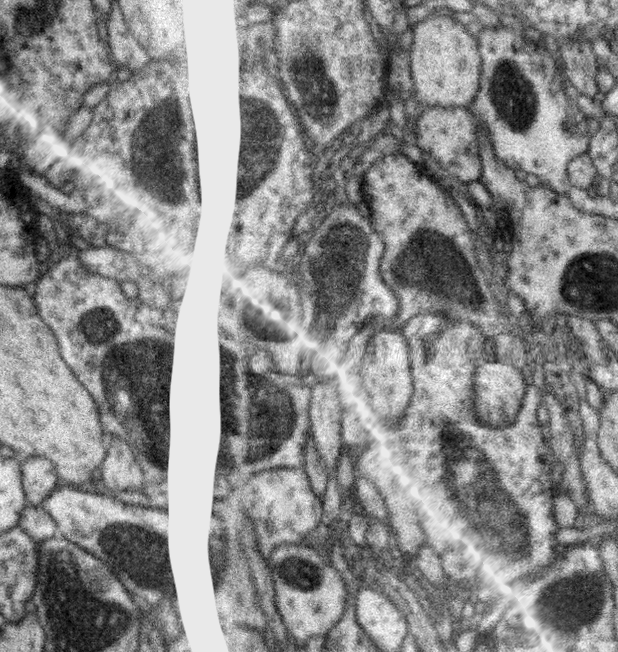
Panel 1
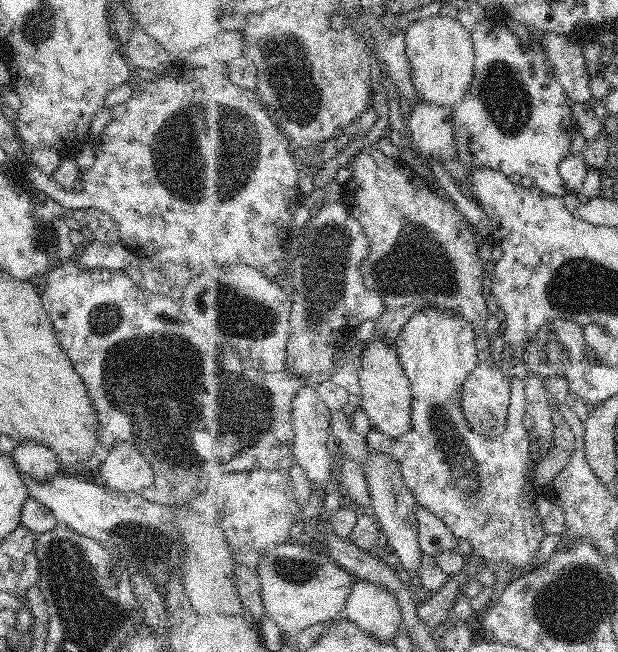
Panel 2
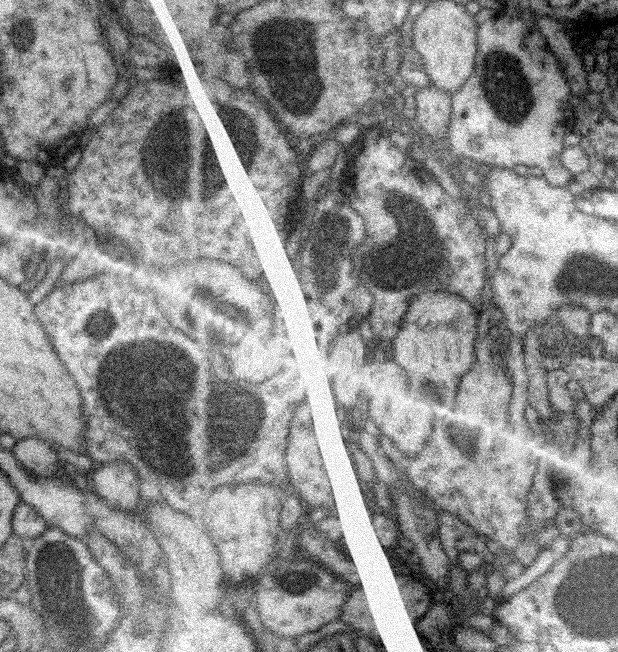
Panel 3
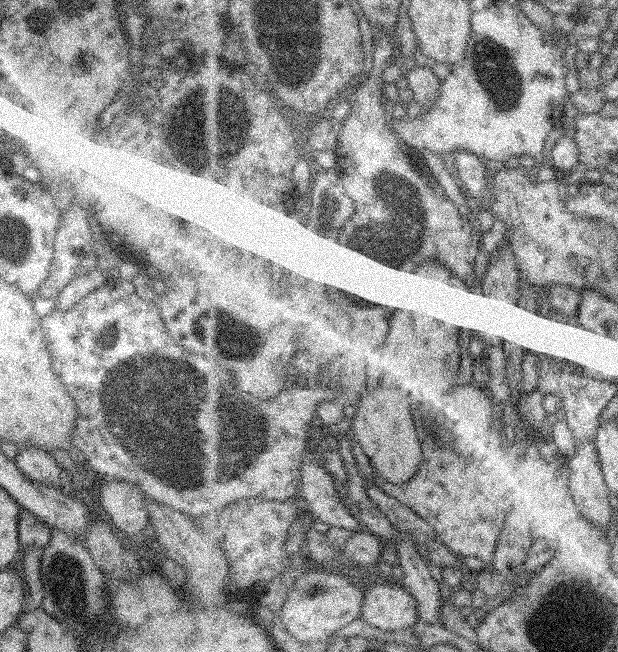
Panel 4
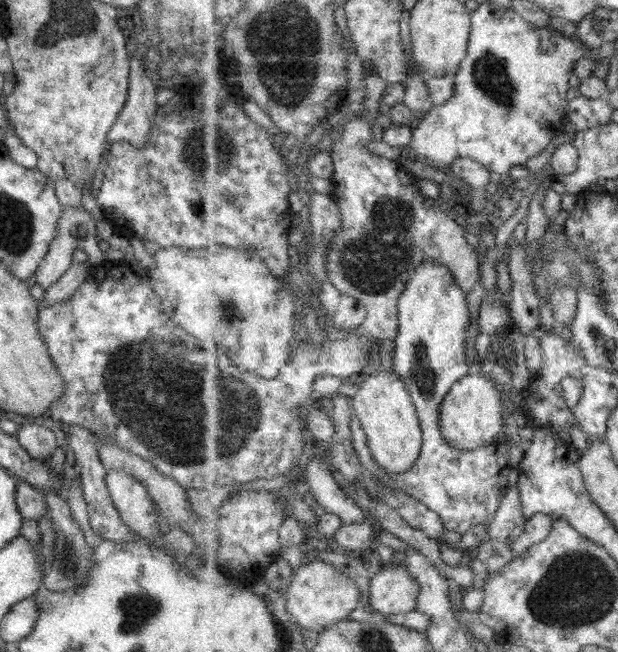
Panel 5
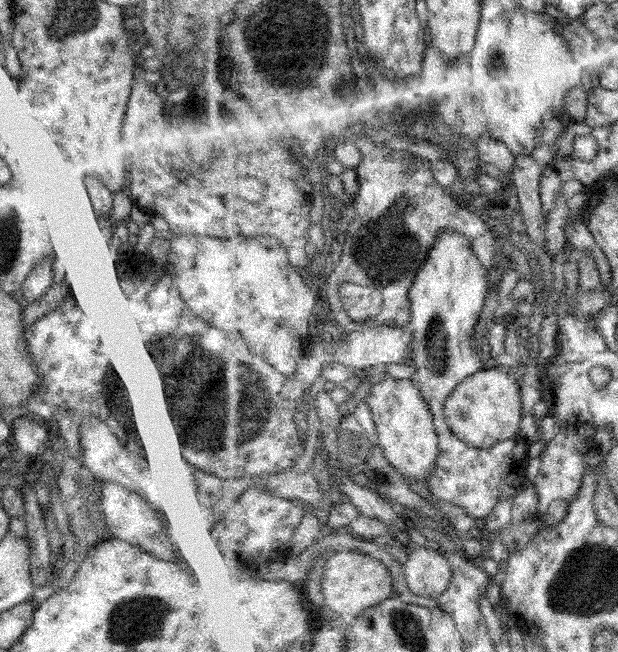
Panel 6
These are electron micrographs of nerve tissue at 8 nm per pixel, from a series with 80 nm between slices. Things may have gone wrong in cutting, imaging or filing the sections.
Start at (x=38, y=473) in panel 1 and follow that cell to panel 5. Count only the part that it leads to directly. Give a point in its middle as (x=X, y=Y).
(x=39, y=442)

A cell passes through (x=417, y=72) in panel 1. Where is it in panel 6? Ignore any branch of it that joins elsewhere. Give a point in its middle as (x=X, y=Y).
(x=455, y=9)

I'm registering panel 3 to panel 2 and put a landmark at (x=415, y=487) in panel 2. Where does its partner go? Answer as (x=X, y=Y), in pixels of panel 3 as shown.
(x=430, y=486)

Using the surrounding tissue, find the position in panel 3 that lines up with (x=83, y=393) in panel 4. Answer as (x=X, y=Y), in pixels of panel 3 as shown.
(x=81, y=378)

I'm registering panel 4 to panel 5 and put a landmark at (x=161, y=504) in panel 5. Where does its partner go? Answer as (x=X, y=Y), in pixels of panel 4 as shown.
(x=161, y=525)

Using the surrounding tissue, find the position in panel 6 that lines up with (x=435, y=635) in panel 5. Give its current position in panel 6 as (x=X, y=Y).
(x=462, y=623)

